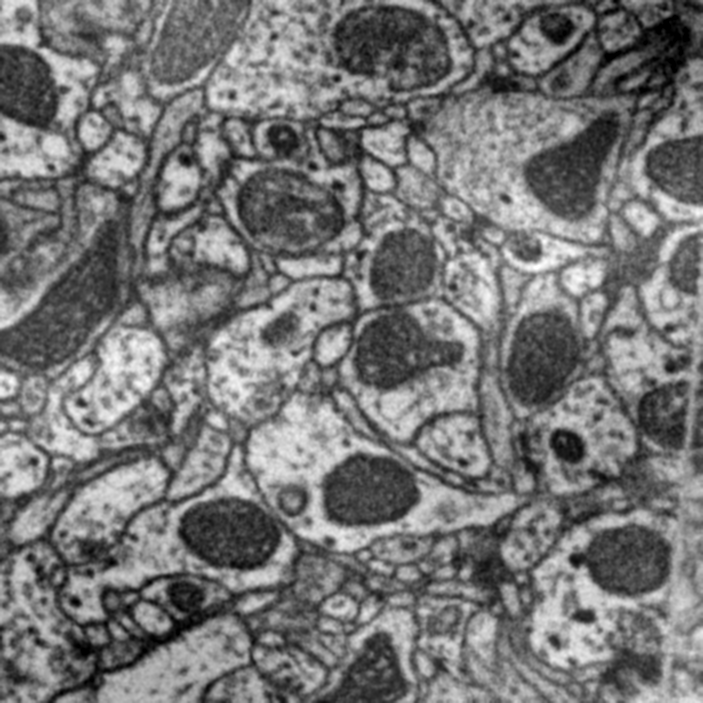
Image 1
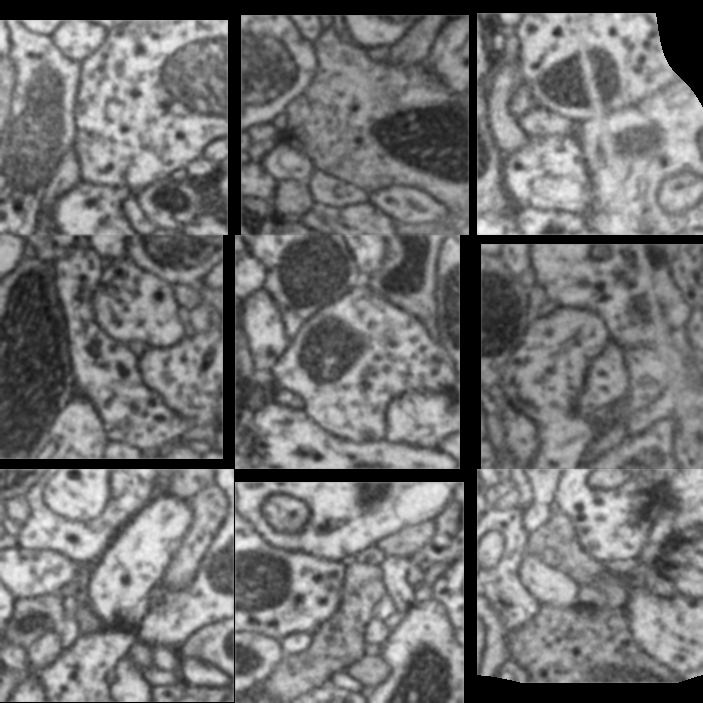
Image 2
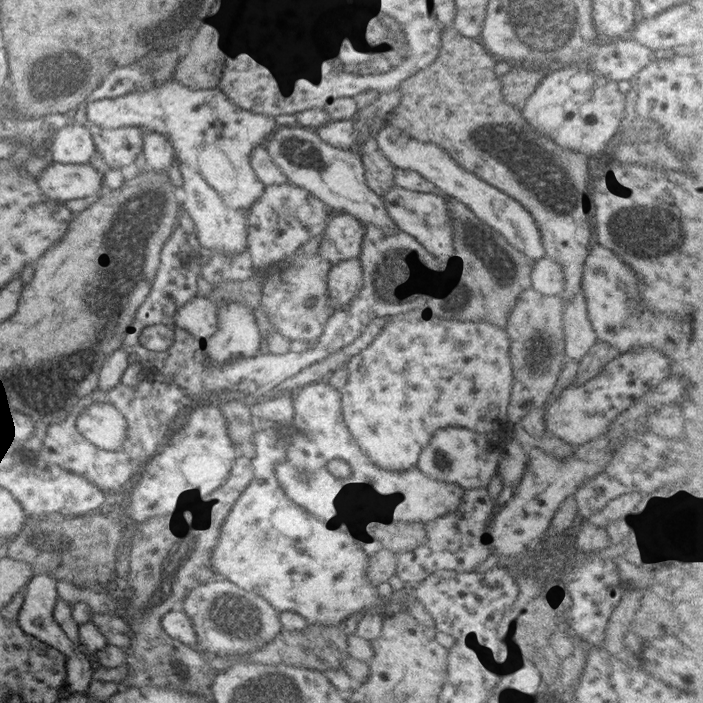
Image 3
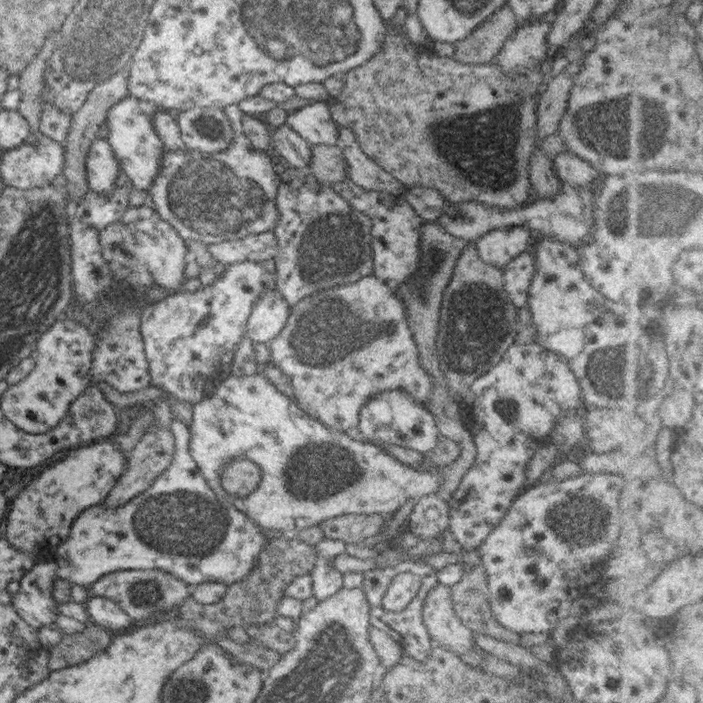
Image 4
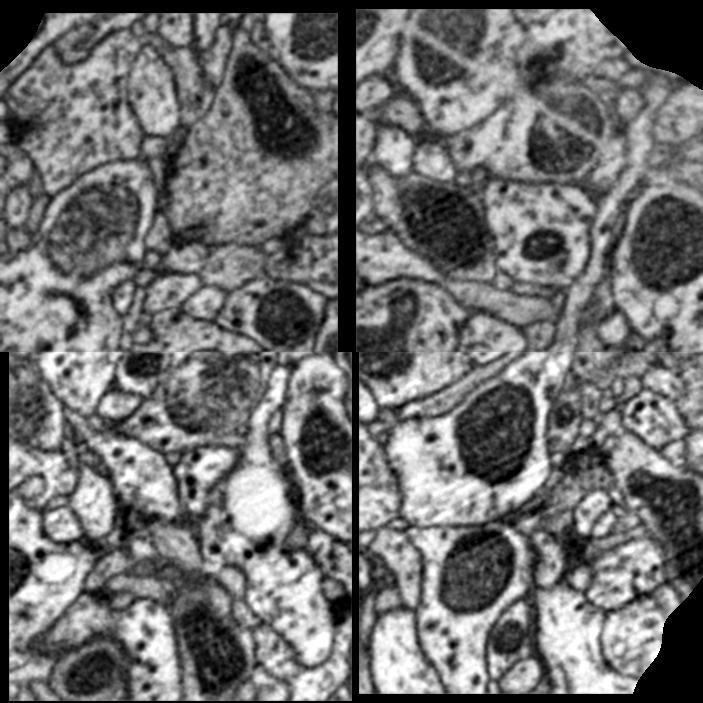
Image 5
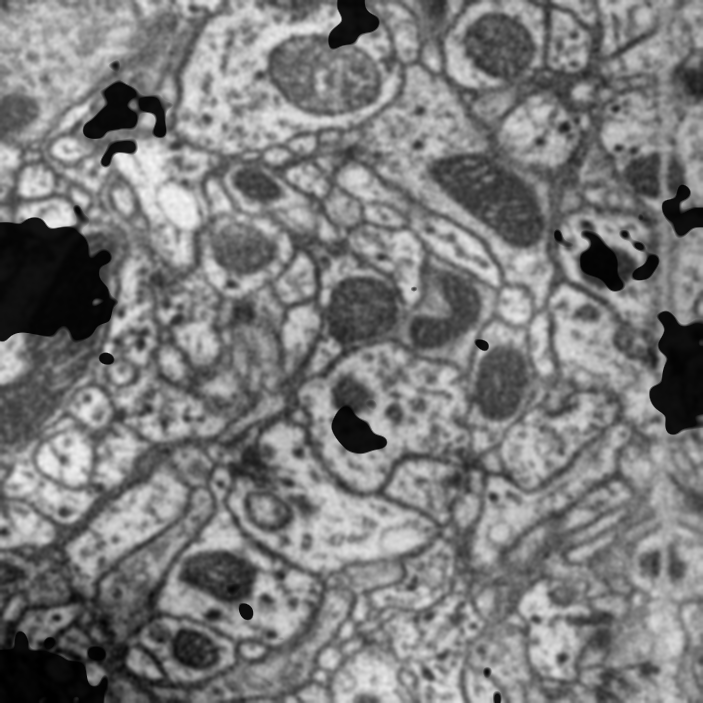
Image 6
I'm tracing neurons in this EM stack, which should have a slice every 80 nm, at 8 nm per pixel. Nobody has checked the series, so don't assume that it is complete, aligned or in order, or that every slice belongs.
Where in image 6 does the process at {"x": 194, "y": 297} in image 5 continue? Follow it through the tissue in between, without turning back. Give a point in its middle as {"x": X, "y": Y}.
{"x": 303, "y": 174}

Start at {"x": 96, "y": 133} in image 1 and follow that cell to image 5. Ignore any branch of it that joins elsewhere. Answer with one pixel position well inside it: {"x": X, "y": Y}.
{"x": 60, "y": 525}

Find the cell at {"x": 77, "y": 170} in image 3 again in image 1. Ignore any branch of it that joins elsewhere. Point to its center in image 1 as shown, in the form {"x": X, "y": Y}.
{"x": 124, "y": 156}

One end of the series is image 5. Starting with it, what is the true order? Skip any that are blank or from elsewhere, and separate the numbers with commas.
5, 1, 4, 2, 6, 3

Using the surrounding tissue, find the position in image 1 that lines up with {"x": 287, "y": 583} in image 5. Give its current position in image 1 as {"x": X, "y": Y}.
{"x": 143, "y": 362}

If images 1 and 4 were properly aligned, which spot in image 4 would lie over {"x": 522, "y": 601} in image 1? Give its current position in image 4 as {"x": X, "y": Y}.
{"x": 476, "y": 568}

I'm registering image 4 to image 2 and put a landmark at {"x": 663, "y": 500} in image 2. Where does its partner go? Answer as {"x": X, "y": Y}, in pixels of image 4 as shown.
{"x": 581, "y": 588}

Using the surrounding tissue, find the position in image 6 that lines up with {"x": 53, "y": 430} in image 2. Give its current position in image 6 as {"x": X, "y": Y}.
{"x": 68, "y": 403}

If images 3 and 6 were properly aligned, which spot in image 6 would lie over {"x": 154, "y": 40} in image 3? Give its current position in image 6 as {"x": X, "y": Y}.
{"x": 115, "y": 76}

